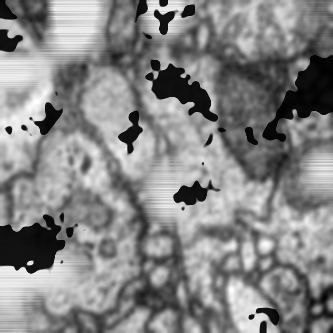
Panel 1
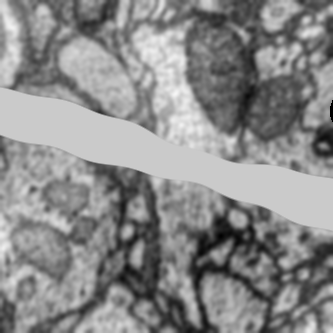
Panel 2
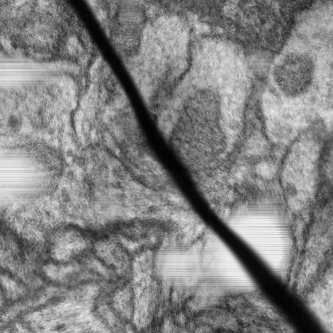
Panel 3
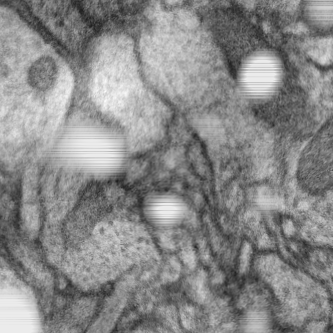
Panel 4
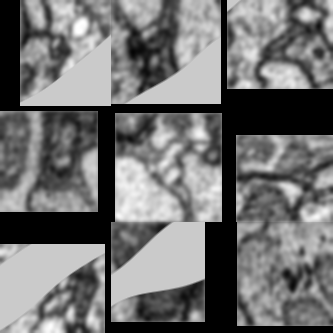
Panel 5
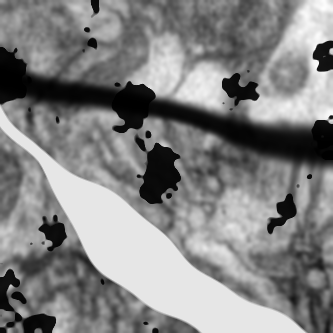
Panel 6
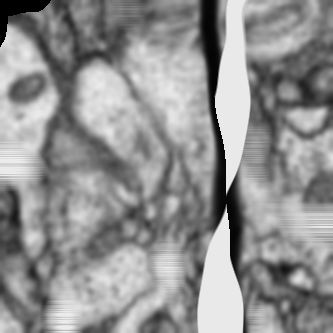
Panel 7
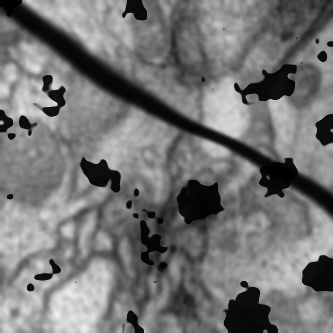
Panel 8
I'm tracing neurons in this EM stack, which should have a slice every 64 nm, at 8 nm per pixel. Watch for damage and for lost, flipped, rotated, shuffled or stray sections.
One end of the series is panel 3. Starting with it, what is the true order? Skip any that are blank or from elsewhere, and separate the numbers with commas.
3, 6, 7, 4, 8, 1, 2, 5

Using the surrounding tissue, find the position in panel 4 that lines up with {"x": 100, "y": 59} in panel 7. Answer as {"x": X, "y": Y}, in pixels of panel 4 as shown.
{"x": 112, "y": 22}

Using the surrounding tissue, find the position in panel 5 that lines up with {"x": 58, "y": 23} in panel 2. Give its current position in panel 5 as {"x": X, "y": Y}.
{"x": 81, "y": 121}

